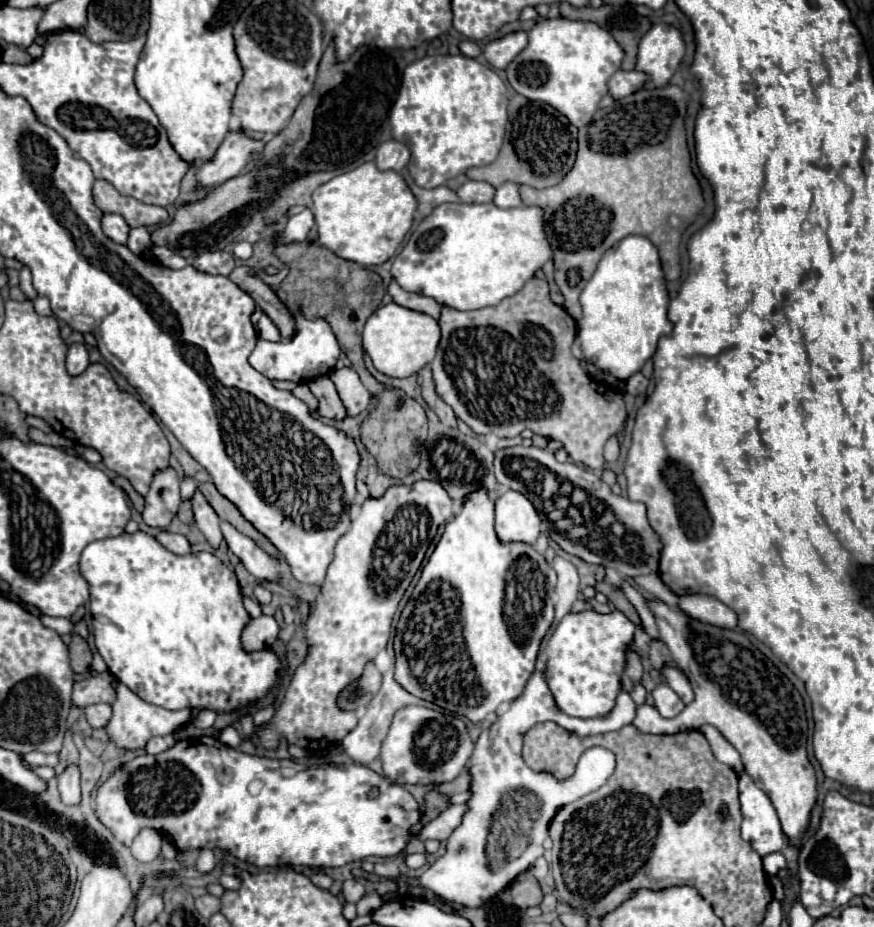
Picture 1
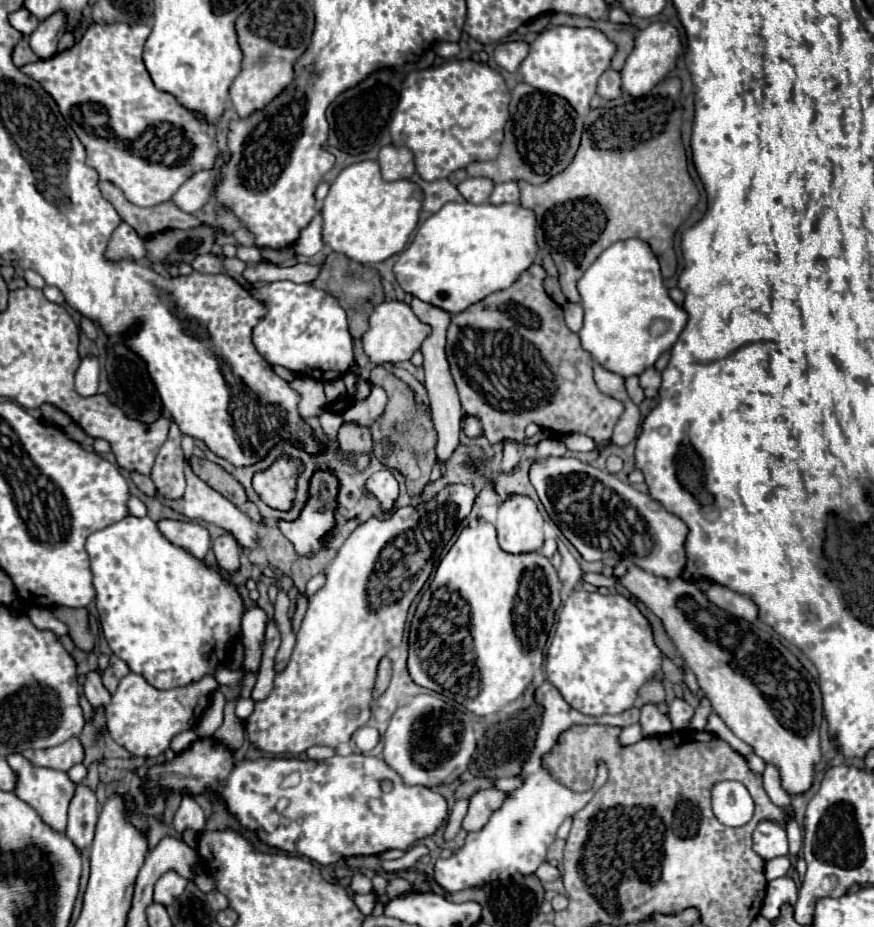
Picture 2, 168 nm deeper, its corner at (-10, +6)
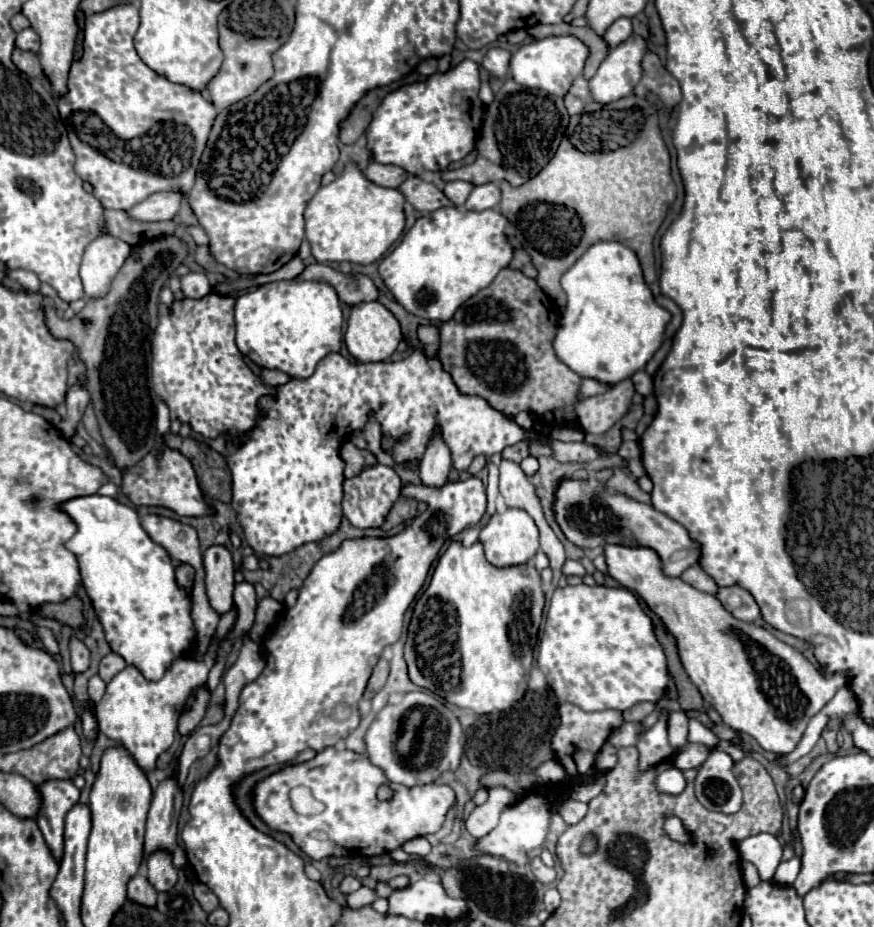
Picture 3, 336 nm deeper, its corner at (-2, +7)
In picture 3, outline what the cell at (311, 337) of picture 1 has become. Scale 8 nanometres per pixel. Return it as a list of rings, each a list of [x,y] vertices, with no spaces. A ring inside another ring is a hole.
[[[282,280],[258,286],[236,298],[236,346],[244,356],[248,356],[260,368],[274,368],[290,374],[292,378],[310,378],[320,360],[330,352],[340,352],[342,348],[342,306],[336,290],[324,282],[306,280]]]

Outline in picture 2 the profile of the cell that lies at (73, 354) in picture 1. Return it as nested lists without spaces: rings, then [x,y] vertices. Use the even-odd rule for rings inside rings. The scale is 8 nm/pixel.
[[[84,357],[78,371],[76,371],[76,393],[82,397],[92,397],[98,393],[98,359]]]

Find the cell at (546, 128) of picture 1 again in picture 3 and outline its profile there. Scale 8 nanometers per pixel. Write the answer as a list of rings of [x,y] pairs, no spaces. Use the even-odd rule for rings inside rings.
[[[510,78],[502,84],[494,96],[494,102],[486,106],[484,128],[478,140],[478,158],[458,170],[444,170],[442,178],[446,182],[466,180],[476,186],[508,180],[512,186],[522,186],[554,158],[568,122],[570,114],[566,112],[562,98],[552,98],[544,92],[540,96]]]

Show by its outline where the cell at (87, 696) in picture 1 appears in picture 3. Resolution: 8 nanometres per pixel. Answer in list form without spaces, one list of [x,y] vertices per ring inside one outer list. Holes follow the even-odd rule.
[[[110,652],[108,656],[104,656],[102,658],[102,662],[100,662],[100,678],[108,684],[122,668],[126,666],[126,662],[124,662],[124,658],[120,658],[118,654],[114,654],[114,652]]]

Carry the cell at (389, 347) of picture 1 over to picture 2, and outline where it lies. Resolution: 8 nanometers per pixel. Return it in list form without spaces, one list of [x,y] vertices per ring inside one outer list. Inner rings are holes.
[[[384,301],[384,303],[376,305],[376,309],[370,315],[370,327],[362,335],[362,349],[368,355],[368,359],[376,365],[408,361],[412,357],[412,353],[420,349],[422,341],[428,335],[430,335],[430,325],[420,323],[406,303],[402,303],[402,301]]]

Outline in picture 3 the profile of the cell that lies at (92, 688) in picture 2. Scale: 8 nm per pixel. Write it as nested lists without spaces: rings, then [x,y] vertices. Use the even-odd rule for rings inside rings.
[[[76,638],[70,640],[70,654],[72,654],[72,672],[78,676],[88,670],[90,666],[90,650]]]

